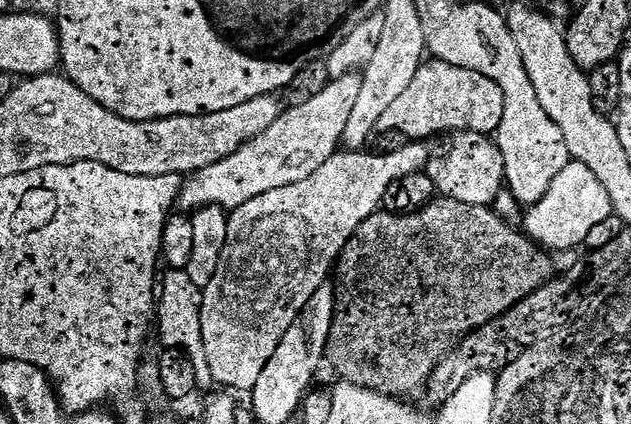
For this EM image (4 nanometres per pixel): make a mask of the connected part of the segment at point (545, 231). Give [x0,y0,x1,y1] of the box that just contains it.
[524,162,614,254]

